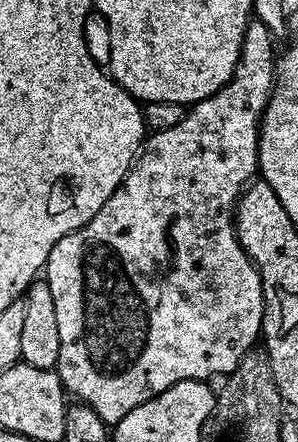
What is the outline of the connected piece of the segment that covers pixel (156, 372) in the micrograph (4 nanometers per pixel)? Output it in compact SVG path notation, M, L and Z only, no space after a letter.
M258 19L248 21L248 29L242 38L242 50L238 62L234 66L234 74L210 98L202 98L197 104L185 111L182 122L178 126L170 126L170 130L153 132L145 139L130 171L124 181L116 187L114 194L77 232L66 234L50 250L50 258L46 265L46 279L50 286L50 294L54 298L54 310L58 317L58 335L60 349L58 362L54 371L60 375L64 391L79 403L90 406L98 418L102 418L110 426L114 426L130 410L142 406L142 402L150 402L158 394L162 394L170 386L183 380L211 381L211 376L227 377L238 366L238 362L257 343L264 322L264 295L262 282L255 264L242 250L236 237L234 213L236 202L242 189L257 175L258 172L258 138L260 137L260 119L268 105L272 93L272 83L276 80L276 61L278 48L275 48L274 37L269 28Z

